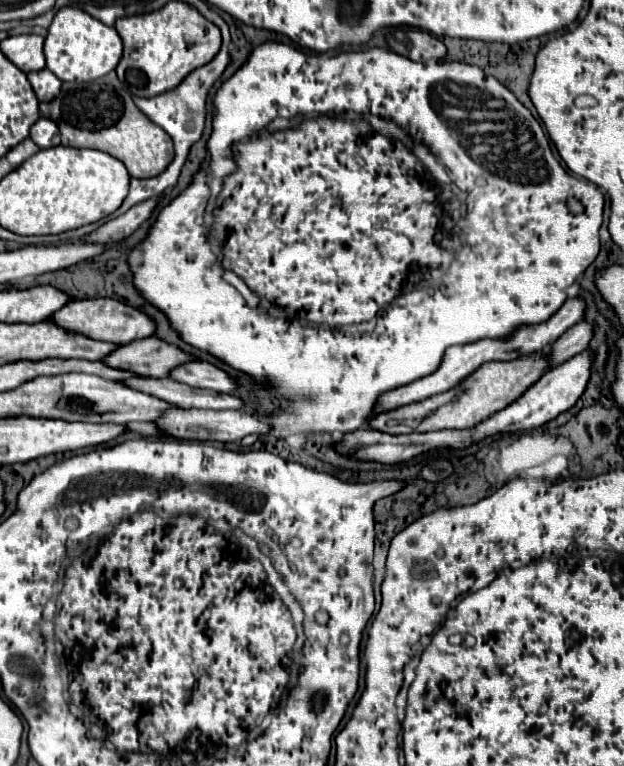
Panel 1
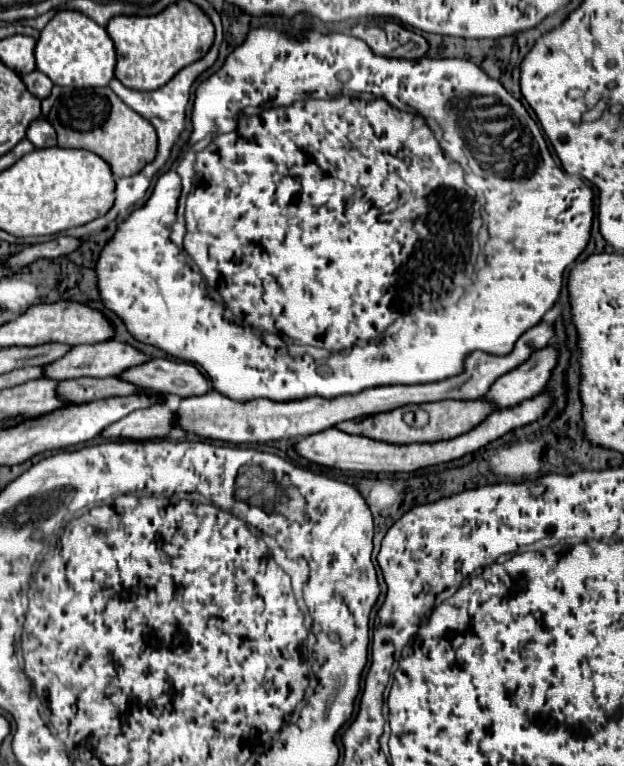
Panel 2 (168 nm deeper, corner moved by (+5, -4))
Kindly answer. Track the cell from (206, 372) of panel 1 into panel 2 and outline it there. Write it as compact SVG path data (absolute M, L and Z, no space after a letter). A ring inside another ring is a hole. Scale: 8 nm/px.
M152 358L140 366L132 366L118 376L120 380L134 384L140 390L164 392L176 396L200 396L210 390L200 370L188 362L176 362L166 358Z

